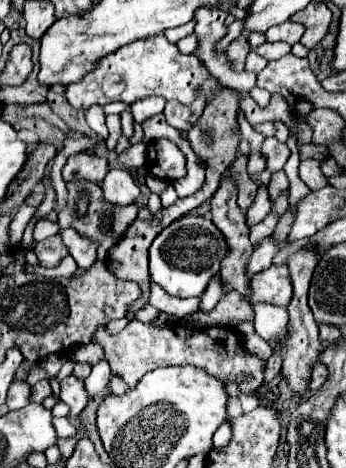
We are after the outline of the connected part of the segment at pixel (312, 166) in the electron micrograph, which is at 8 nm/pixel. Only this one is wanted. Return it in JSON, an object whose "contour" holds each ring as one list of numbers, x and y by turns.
{"contour":[[305,160,299,164,299,178,311,188,311,190,317,190,317,188,323,188,327,184,327,178,323,176,321,172,321,166,317,160]]}

